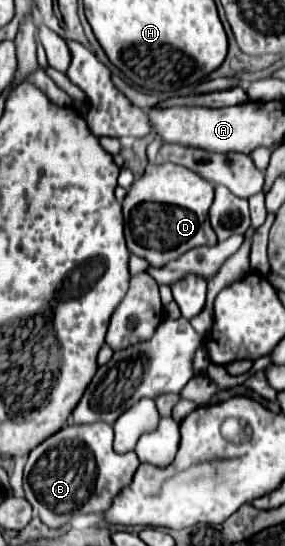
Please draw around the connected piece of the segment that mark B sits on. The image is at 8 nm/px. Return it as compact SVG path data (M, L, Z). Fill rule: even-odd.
M105 422L65 426L35 450L25 464L25 498L39 512L49 528L65 526L75 514L101 512L111 506L115 494L131 484L139 458L135 452L117 454L113 450L113 428ZM33 492L33 494L31 494Z

